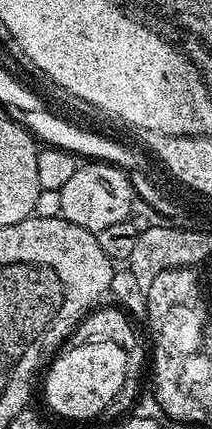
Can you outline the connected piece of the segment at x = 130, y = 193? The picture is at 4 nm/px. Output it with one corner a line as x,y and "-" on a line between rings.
85,161
77,166
75,174
59,191
60,216
71,221
71,225
79,225
95,233
99,229
128,219
134,196
133,180
124,170
110,163

